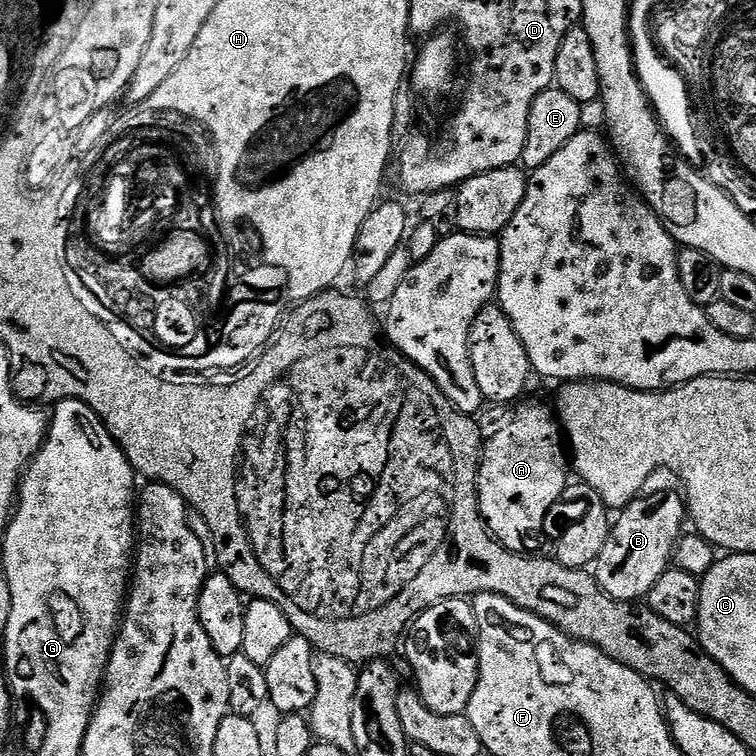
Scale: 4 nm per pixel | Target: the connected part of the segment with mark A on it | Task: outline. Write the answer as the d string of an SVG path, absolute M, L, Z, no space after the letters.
M521 403L516 413L493 434L485 439L480 453L480 470L476 478L476 491L480 498L480 517L484 525L502 547L520 556L535 557L544 548L544 523L552 507L564 496L570 476L570 460L562 443L562 429L554 419L551 407L544 404Z

